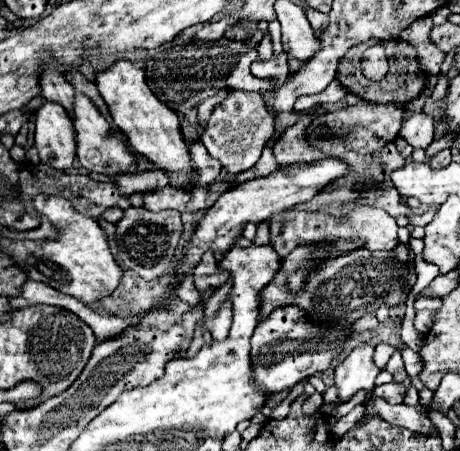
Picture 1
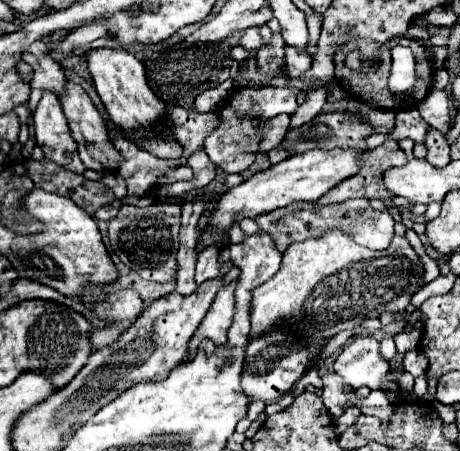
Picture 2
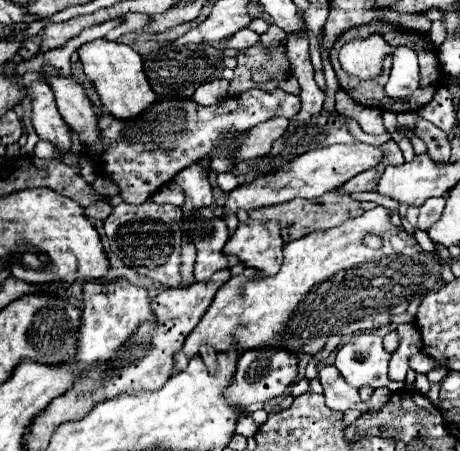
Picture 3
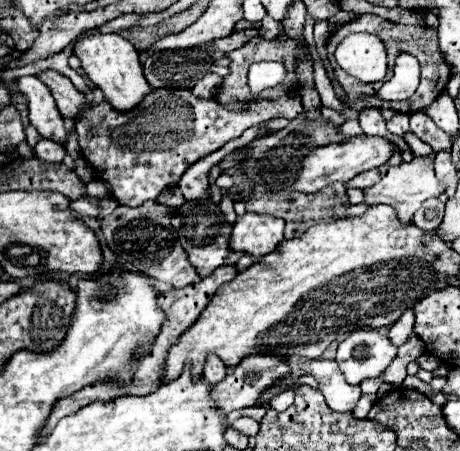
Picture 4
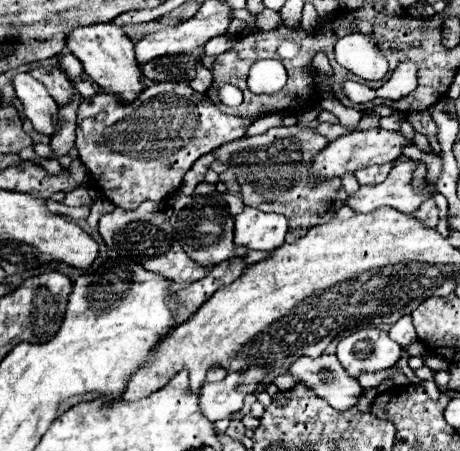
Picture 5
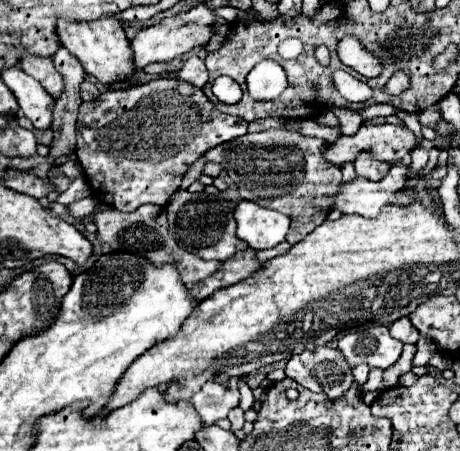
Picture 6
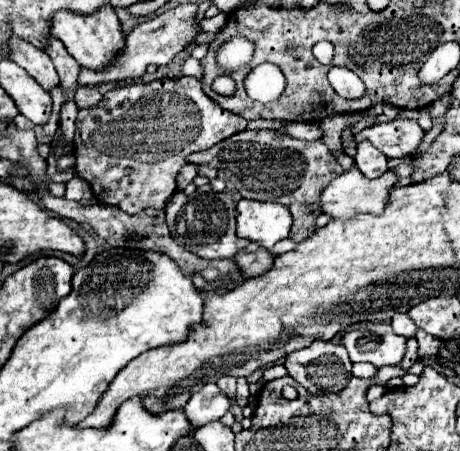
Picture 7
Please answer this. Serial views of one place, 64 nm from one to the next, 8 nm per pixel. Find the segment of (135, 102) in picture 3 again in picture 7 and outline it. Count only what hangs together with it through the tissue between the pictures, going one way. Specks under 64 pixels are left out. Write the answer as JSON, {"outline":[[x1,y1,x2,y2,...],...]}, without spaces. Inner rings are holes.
{"outline":[[108,4,98,8,94,14,76,14,72,10,58,10,50,20,50,34,62,40,62,44,78,60,78,64,86,68,104,68,104,64,108,64,108,56,112,56,112,52,116,52,116,48,124,44,124,34,120,30,118,16,114,8]]}

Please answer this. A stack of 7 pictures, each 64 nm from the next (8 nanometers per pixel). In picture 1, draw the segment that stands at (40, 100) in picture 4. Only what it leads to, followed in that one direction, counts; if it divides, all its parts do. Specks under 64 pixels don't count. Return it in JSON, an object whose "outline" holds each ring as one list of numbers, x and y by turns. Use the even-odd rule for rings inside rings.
{"outline":[[46,100,36,110,36,142,40,160,52,168,66,170,72,166,76,156,76,138,68,112]]}

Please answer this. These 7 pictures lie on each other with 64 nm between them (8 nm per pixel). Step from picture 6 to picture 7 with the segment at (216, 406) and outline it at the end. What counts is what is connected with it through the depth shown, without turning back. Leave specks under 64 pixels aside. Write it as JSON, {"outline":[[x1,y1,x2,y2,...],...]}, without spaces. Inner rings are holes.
{"outline":[[206,384,202,390,198,390,188,404,182,408,188,422,192,424,192,430,214,422,218,418,222,418,228,410,228,398,220,392,220,388,216,384]]}

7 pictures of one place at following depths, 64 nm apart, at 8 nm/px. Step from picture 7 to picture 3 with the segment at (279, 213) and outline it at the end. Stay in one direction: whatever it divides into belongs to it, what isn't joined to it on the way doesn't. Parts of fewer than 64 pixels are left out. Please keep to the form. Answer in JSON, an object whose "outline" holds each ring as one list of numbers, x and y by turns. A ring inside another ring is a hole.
{"outline":[[248,220,242,222,224,246,224,252,238,256,246,266,262,270,262,274,276,274,282,264,282,236,280,224]]}

